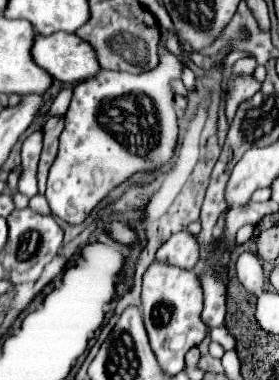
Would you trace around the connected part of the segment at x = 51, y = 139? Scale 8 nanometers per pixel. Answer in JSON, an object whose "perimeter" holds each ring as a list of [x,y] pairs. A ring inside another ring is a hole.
{"perimeter":[[[50,117],[44,125],[44,149],[40,155],[38,163],[38,195],[46,193],[46,179],[48,179],[48,169],[56,157],[58,151],[58,135],[64,129],[64,117]]]}

